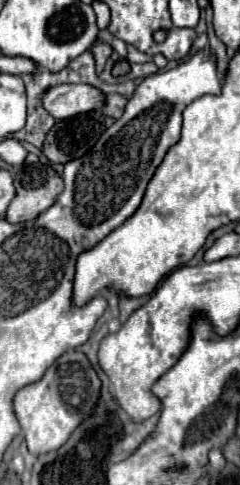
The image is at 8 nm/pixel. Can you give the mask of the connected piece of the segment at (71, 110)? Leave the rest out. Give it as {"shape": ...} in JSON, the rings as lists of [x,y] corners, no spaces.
{"shape":[[[56,85],[48,89],[44,107],[56,119],[68,119],[86,111],[100,109],[106,103],[106,95],[92,85]]]}

